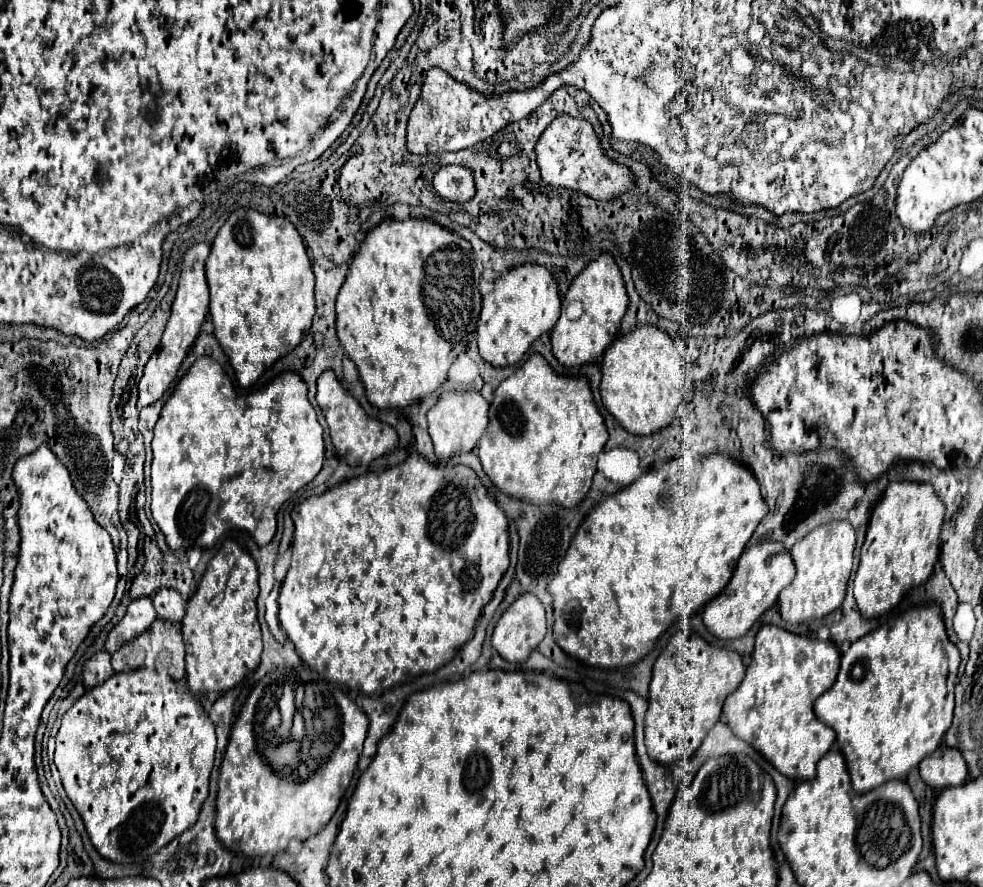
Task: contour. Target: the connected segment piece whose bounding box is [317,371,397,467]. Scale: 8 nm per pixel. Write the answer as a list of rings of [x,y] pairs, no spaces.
[[[325,371],[317,379],[317,405],[321,407],[321,411],[327,419],[331,441],[335,445],[339,459],[349,463],[351,467],[369,465],[373,459],[377,459],[377,457],[389,453],[391,449],[395,449],[397,431],[391,425],[369,417],[363,411],[363,407],[359,405],[359,401],[349,391],[343,389],[343,385],[339,383],[339,379],[335,377],[333,371]]]

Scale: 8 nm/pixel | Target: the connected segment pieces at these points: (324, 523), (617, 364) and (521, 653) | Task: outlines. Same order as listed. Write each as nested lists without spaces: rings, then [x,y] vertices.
[[[417,453],[409,455],[403,463],[393,465],[393,467],[385,469],[385,471],[379,473],[379,475],[375,475],[375,473],[365,473],[365,475],[361,475],[361,477],[355,477],[355,479],[351,479],[351,481],[343,481],[343,483],[335,485],[333,489],[325,491],[323,495],[309,497],[309,499],[303,501],[297,509],[293,509],[291,517],[293,517],[293,523],[295,523],[295,535],[293,535],[293,543],[291,543],[293,559],[291,559],[291,569],[287,571],[287,577],[285,577],[285,581],[283,581],[283,591],[279,593],[279,623],[281,623],[281,627],[285,629],[287,637],[293,641],[293,645],[295,645],[299,657],[301,657],[311,669],[315,669],[317,673],[321,673],[321,675],[323,675],[325,679],[329,679],[329,681],[335,681],[335,683],[339,683],[339,685],[347,685],[349,689],[361,689],[361,691],[367,693],[367,695],[383,693],[383,691],[391,689],[393,685],[403,683],[407,677],[421,675],[421,671],[431,673],[431,671],[439,669],[441,665],[449,663],[449,659],[453,659],[453,655],[457,653],[457,649],[459,649],[465,641],[471,639],[473,627],[475,627],[475,623],[477,623],[477,619],[479,619],[483,607],[489,603],[489,599],[493,597],[493,591],[497,589],[497,585],[499,585],[499,581],[501,581],[501,577],[503,577],[503,573],[509,569],[509,533],[507,533],[509,521],[507,521],[505,513],[497,507],[497,503],[487,495],[487,489],[481,485],[481,481],[477,479],[475,471],[469,469],[469,467],[465,467],[465,465],[453,465],[453,467],[447,467],[447,465],[433,465],[433,463],[429,463],[425,457],[421,457],[421,455],[417,455]]]
[[[641,325],[619,335],[603,353],[601,373],[603,405],[629,433],[651,435],[675,419],[677,407],[683,401],[685,361],[665,331]]]
[[[523,593],[499,617],[493,631],[493,647],[511,661],[523,661],[545,637],[545,609],[535,595]]]

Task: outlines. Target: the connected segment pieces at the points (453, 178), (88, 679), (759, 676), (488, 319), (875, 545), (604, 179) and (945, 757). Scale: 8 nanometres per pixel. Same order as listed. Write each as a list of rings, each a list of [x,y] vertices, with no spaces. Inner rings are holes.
[[[445,165],[433,177],[435,191],[455,203],[465,203],[475,195],[475,177],[463,165]]]
[[[99,651],[95,653],[85,665],[83,665],[83,685],[87,689],[107,681],[113,675],[111,669],[111,655],[107,651]]]
[[[763,625],[755,637],[755,649],[745,679],[723,705],[727,725],[739,739],[747,741],[759,753],[763,753],[765,759],[771,761],[775,769],[785,777],[803,779],[803,781],[813,779],[817,761],[831,749],[835,741],[835,731],[819,723],[819,719],[815,717],[813,703],[819,695],[823,695],[823,691],[827,691],[835,683],[837,673],[839,673],[839,649],[835,647],[835,643],[819,641],[805,635],[795,635],[775,625]]]
[[[523,263],[507,269],[495,279],[495,289],[483,297],[483,309],[477,321],[477,341],[481,357],[493,367],[507,367],[527,353],[531,343],[551,331],[561,313],[561,295],[553,275],[539,265]]]
[[[897,481],[887,485],[883,497],[871,511],[859,569],[853,579],[855,601],[865,619],[887,613],[901,601],[909,587],[927,581],[939,557],[943,517],[945,505],[929,483]]]
[[[569,115],[555,117],[551,125],[543,131],[537,141],[537,165],[541,177],[551,187],[565,187],[573,191],[581,191],[591,199],[607,201],[625,193],[633,181],[631,171],[619,163],[609,161],[599,147],[599,141],[593,133],[593,127],[585,119],[575,119]]]
[[[941,745],[937,751],[927,755],[921,765],[921,779],[933,789],[945,789],[961,785],[967,779],[967,763],[959,749]]]

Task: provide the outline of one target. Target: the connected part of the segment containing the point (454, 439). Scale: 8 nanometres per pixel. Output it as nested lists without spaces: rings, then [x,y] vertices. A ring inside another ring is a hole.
[[[447,391],[447,393],[441,393],[435,407],[427,413],[429,435],[433,439],[437,459],[445,461],[453,455],[471,451],[477,445],[479,437],[483,435],[483,431],[489,423],[487,413],[489,413],[489,403],[481,397],[479,391]]]

